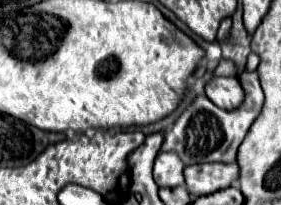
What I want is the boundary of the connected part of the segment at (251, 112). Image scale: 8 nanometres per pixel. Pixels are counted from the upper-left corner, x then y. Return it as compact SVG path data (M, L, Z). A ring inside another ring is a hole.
M243 71L237 79L239 79L243 91L249 91L249 97L245 97L237 109L225 111L225 109L219 109L215 103L211 103L207 99L207 95L195 97L195 101L179 115L175 125L165 133L165 143L163 143L161 151L175 151L185 165L207 163L207 161L233 163L235 155L237 155L237 147L241 145L243 137L247 135L251 123L261 113L263 99L265 99L257 71ZM225 133L227 133L227 139L225 139Z

